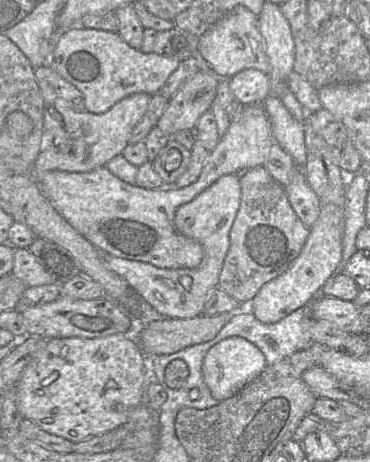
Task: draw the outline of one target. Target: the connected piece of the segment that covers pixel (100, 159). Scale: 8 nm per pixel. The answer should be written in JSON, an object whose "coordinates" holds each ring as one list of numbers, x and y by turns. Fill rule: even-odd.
{"coordinates":[[135,93,100,114,44,102,40,153,33,168,37,182,38,177,46,171,88,172,105,166,128,145,133,128,146,114,150,98,151,95,147,93]]}

